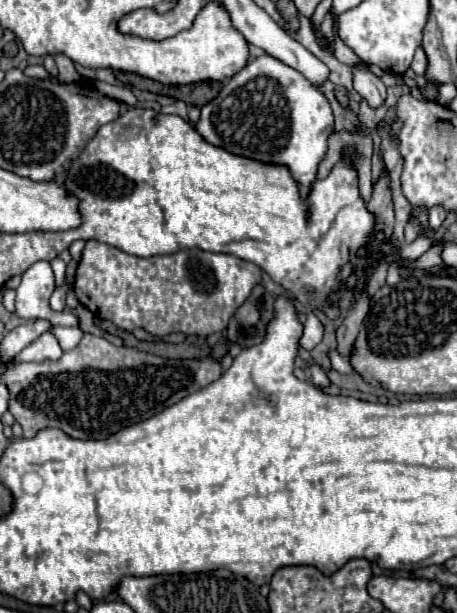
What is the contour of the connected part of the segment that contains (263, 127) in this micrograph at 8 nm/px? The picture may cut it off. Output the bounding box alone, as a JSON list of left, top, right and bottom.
[196,54,334,196]

